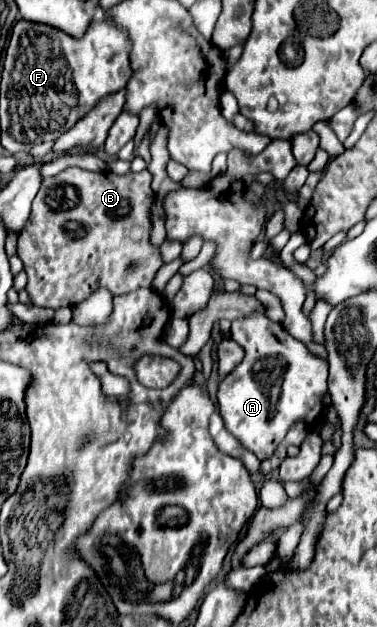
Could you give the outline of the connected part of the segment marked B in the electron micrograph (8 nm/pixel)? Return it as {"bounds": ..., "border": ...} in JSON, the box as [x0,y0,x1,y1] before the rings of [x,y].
{"bounds":[17,168,163,310],"border":[[[65,168],[57,176],[45,178],[33,200],[31,218],[17,238],[17,256],[25,264],[33,304],[53,310],[79,304],[97,286],[105,286],[113,294],[151,288],[151,280],[163,264],[159,248],[149,242],[151,204],[149,170],[117,176]]]}

